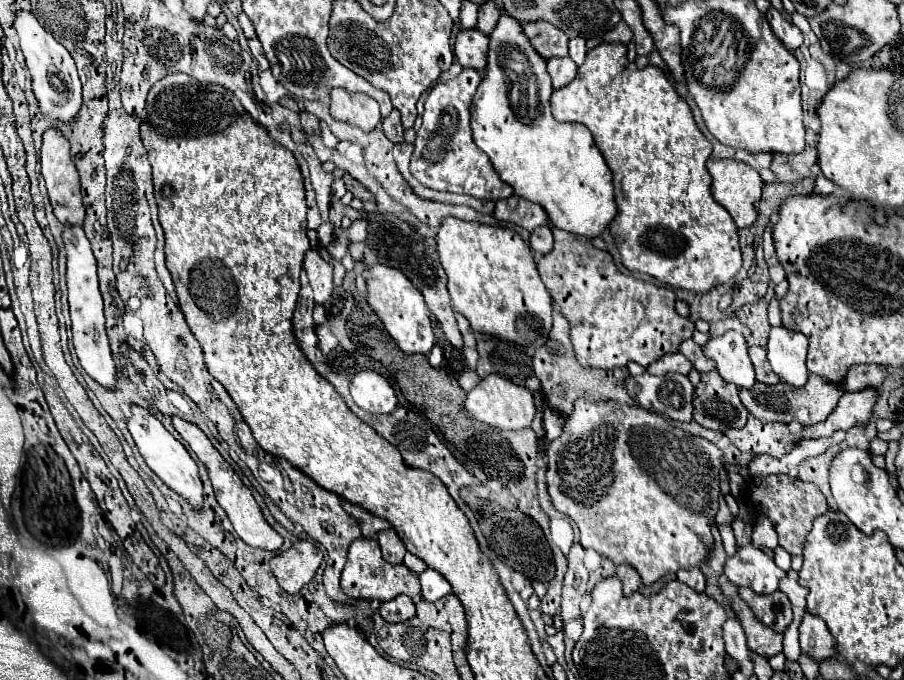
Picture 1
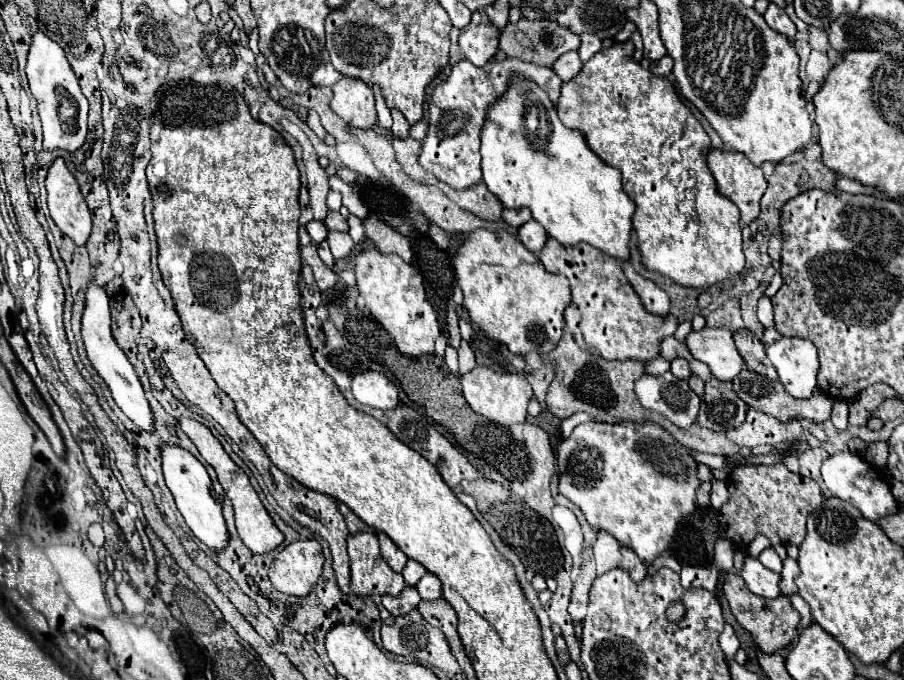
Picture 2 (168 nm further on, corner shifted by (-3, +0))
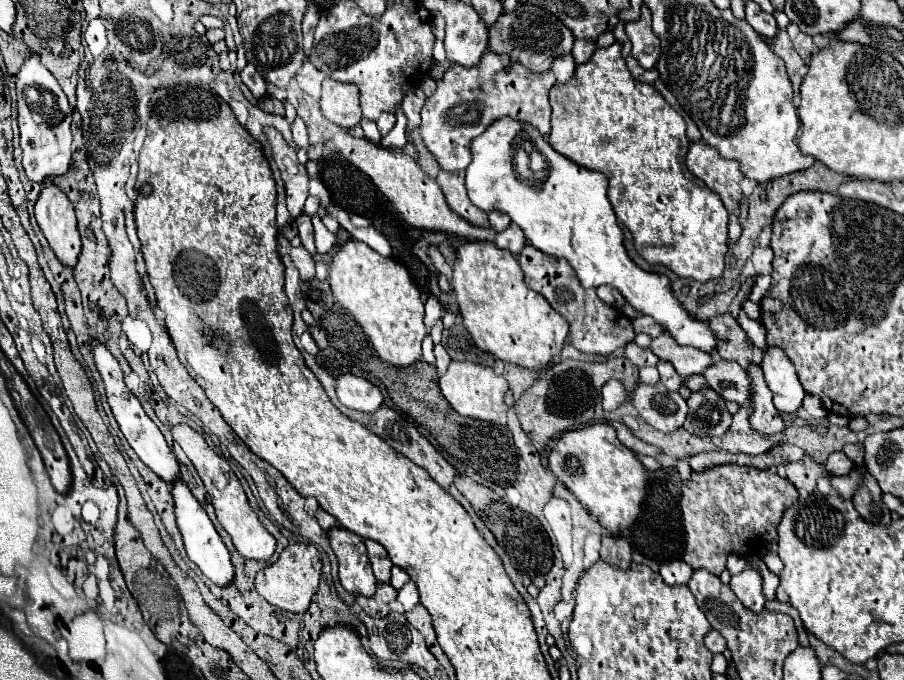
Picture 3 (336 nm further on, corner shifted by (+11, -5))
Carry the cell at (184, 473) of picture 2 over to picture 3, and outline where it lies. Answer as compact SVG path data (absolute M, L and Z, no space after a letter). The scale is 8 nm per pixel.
M181 480L177 484L173 484L171 488L173 500L175 500L175 516L177 516L177 526L183 534L183 542L185 542L185 550L187 556L193 564L197 564L197 568L203 572L203 576L207 576L213 584L217 584L219 588L225 588L233 582L235 578L235 570L233 570L233 562L231 562L231 554L225 546L225 542L221 540L221 536L217 534L213 522L209 520L209 516L205 514L203 506L193 498L193 494L189 492L187 484Z

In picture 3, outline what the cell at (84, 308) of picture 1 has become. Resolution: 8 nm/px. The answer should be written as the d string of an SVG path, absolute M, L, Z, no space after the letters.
M93 342L93 356L95 356L95 364L97 364L97 370L105 382L105 390L107 390L107 400L109 400L109 406L115 414L115 420L123 432L123 436L127 438L129 446L135 450L135 454L139 456L139 460L151 468L167 486L173 486L177 480L181 480L181 472L179 472L179 460L175 456L175 452L171 450L171 446L165 442L161 430L157 428L157 424L145 414L141 402L135 398L135 394L125 386L123 382L123 372L121 372L121 366L119 362L111 356L111 352L99 344L99 342Z

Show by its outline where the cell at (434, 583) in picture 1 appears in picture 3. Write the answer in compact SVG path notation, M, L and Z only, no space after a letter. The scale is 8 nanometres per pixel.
M407 582L401 590L399 590L399 596L397 596L397 600L403 604L403 608L405 608L405 612L409 612L409 610L413 610L417 604L419 604L419 592L417 592L417 586L415 586L415 582Z

